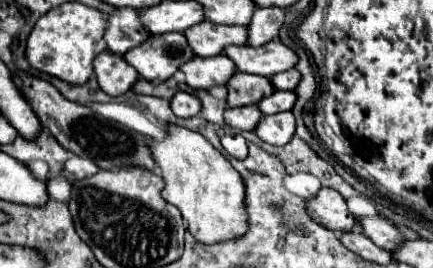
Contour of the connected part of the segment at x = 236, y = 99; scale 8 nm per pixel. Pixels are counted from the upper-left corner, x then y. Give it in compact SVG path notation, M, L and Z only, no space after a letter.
M234 73L226 83L228 89L228 107L256 105L260 99L274 93L272 83L266 77L256 77L250 73Z

